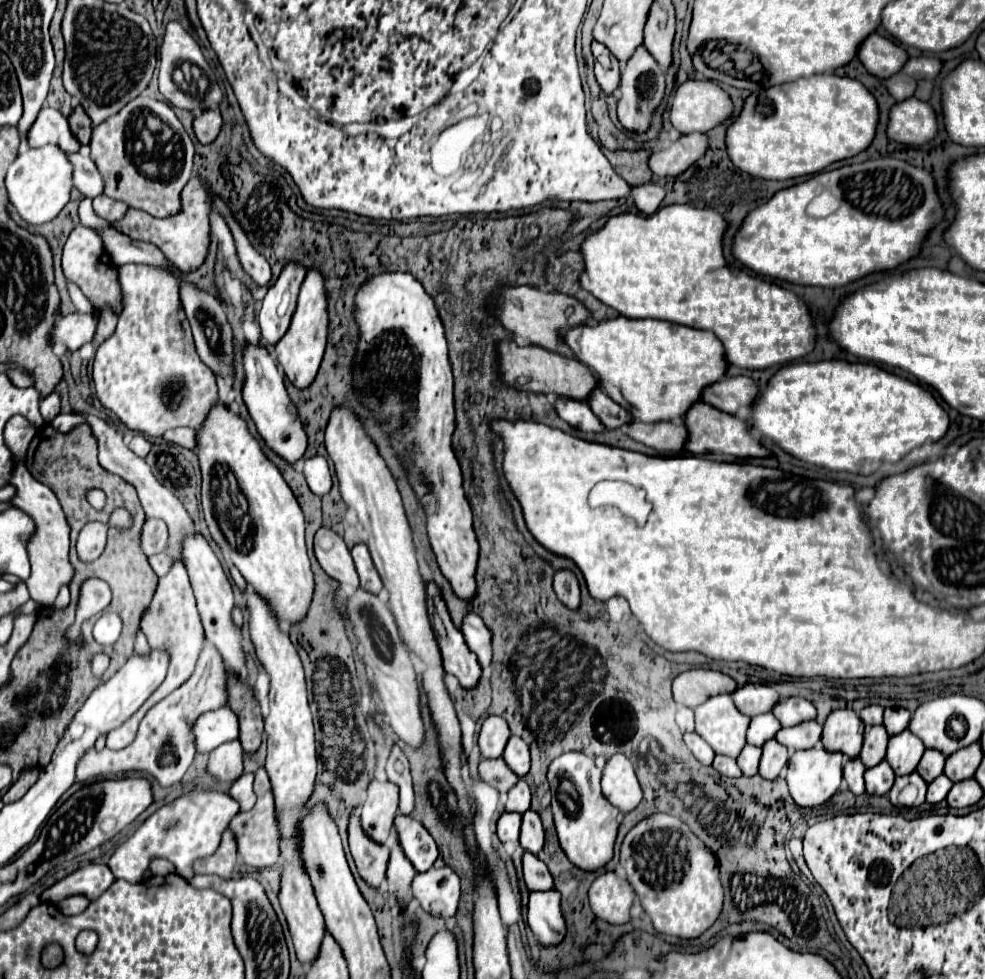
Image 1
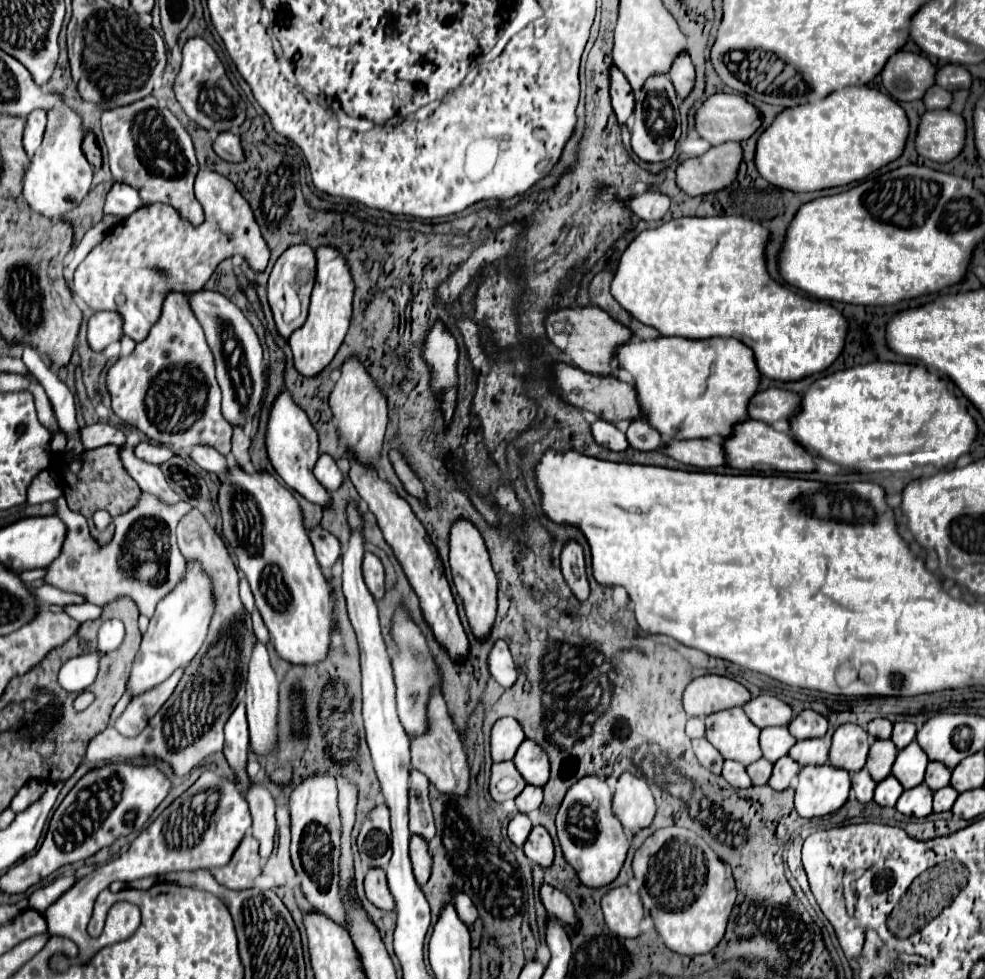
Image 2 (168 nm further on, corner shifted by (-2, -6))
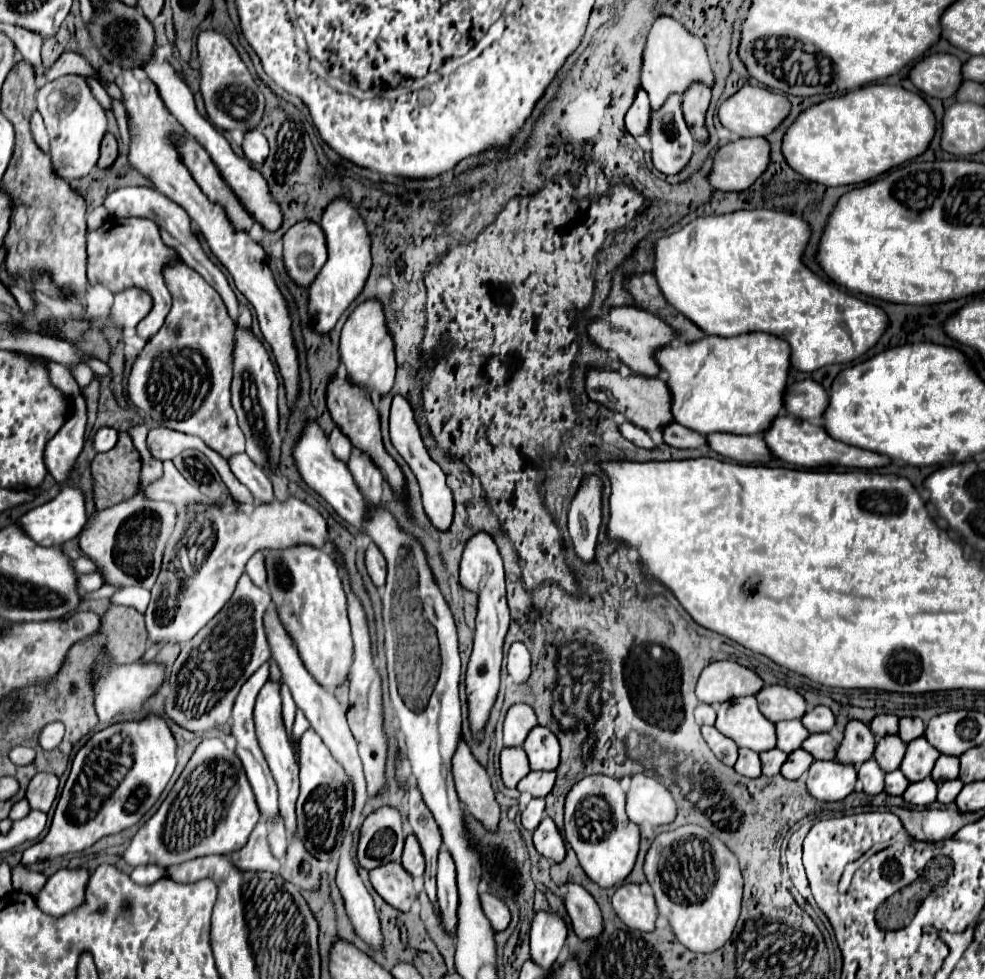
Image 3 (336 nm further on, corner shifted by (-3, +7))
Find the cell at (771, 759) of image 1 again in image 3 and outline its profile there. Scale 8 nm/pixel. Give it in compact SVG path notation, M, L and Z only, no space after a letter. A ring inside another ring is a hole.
M802 748L800 750L794 750L788 756L786 764L782 766L782 776L788 778L788 780L798 780L810 768L812 762L814 762L814 758L806 750L802 750Z

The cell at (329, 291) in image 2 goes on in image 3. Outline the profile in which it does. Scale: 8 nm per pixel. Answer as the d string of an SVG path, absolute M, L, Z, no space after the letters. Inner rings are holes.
M344 198L330 202L330 206L324 210L320 226L328 240L328 262L322 266L320 274L310 286L308 310L316 310L316 332L326 334L362 292L362 286L370 274L370 232L366 230L366 222L362 222L362 216L354 210L352 202Z

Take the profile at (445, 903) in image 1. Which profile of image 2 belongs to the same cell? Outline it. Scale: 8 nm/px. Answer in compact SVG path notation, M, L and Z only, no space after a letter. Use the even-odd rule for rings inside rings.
M453 891L453 899L451 899L451 905L455 907L459 919L465 923L465 925L471 925L477 921L477 909L475 905L471 903L469 895L463 895L463 891Z

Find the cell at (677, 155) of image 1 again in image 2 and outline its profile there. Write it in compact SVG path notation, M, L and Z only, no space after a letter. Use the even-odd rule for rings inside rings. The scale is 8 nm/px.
M727 141L715 145L699 157L679 163L675 183L681 191L693 197L719 191L735 179L739 161L741 161L739 143Z

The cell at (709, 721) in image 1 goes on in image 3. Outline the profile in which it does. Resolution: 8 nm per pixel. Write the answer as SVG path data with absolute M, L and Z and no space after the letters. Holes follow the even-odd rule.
M742 696L720 704L716 728L738 742L740 748L750 748L754 752L776 748L774 724L758 710L756 696Z

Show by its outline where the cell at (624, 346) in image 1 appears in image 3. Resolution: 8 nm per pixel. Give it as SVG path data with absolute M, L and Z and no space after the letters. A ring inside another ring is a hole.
M750 332L736 338L708 336L694 344L666 346L658 350L658 364L668 376L668 388L672 392L674 420L700 434L730 432L730 434L762 434L770 428L770 422L784 408L786 386L790 384L790 344L778 336L766 332Z

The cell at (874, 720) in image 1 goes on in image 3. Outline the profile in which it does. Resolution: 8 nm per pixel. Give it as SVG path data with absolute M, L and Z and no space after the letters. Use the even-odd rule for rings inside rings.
M882 714L876 716L870 722L870 728L876 736L886 736L886 734L898 734L898 716L894 714Z

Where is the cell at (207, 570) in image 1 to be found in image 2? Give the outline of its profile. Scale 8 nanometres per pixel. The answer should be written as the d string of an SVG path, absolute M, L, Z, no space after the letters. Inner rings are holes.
M261 641L253 643L253 659L249 659L249 675L247 675L247 721L251 733L251 749L259 755L269 755L277 741L277 689L279 679L269 665L269 653Z

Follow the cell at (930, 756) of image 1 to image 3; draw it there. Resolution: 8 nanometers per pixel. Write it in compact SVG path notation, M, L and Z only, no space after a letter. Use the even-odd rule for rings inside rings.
M940 756L934 770L932 770L932 780L936 784L942 784L946 780L954 780L958 778L960 772L960 760L954 756Z

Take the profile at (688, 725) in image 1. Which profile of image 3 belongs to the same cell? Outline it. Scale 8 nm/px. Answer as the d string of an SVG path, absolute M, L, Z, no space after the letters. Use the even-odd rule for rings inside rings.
M698 704L696 708L696 722L702 726L702 724L714 724L716 722L716 708L710 706L710 704Z

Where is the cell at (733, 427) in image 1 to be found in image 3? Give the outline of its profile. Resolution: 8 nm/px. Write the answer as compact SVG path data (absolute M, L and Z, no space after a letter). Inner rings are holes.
M782 414L774 420L772 428L764 432L764 440L772 454L776 454L780 460L802 466L802 468L822 468L822 466L844 466L844 468L884 468L890 466L892 460L880 454L874 454L870 450L858 450L856 446L846 446L844 442L834 442L830 434L822 430L822 424L798 420L794 416Z

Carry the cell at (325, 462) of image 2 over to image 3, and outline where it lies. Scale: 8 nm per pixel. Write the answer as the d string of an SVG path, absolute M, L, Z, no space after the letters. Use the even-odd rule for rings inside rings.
M334 428L334 430L332 430L332 434L328 436L328 444L330 444L332 452L336 454L336 458L340 458L340 460L348 462L352 448L350 448L350 440L346 438L346 434L342 434L342 430Z

